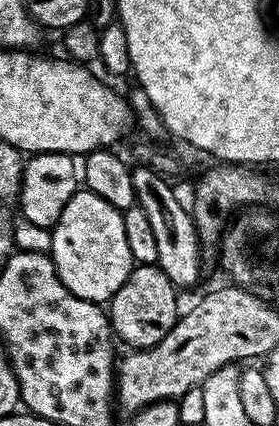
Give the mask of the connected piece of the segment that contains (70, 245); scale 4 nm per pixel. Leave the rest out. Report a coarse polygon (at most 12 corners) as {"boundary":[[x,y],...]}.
{"boundary":[[74,192],[49,235],[62,284],[109,304],[136,266],[122,212]]}

